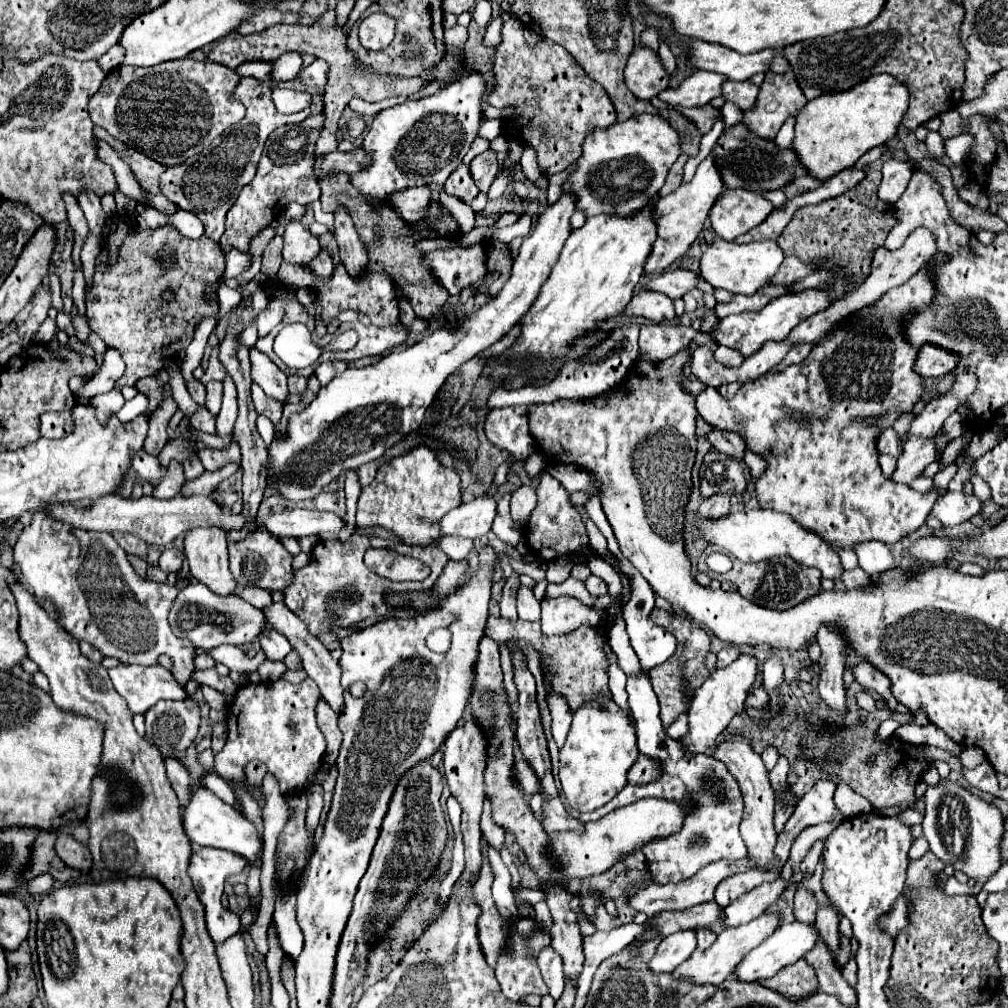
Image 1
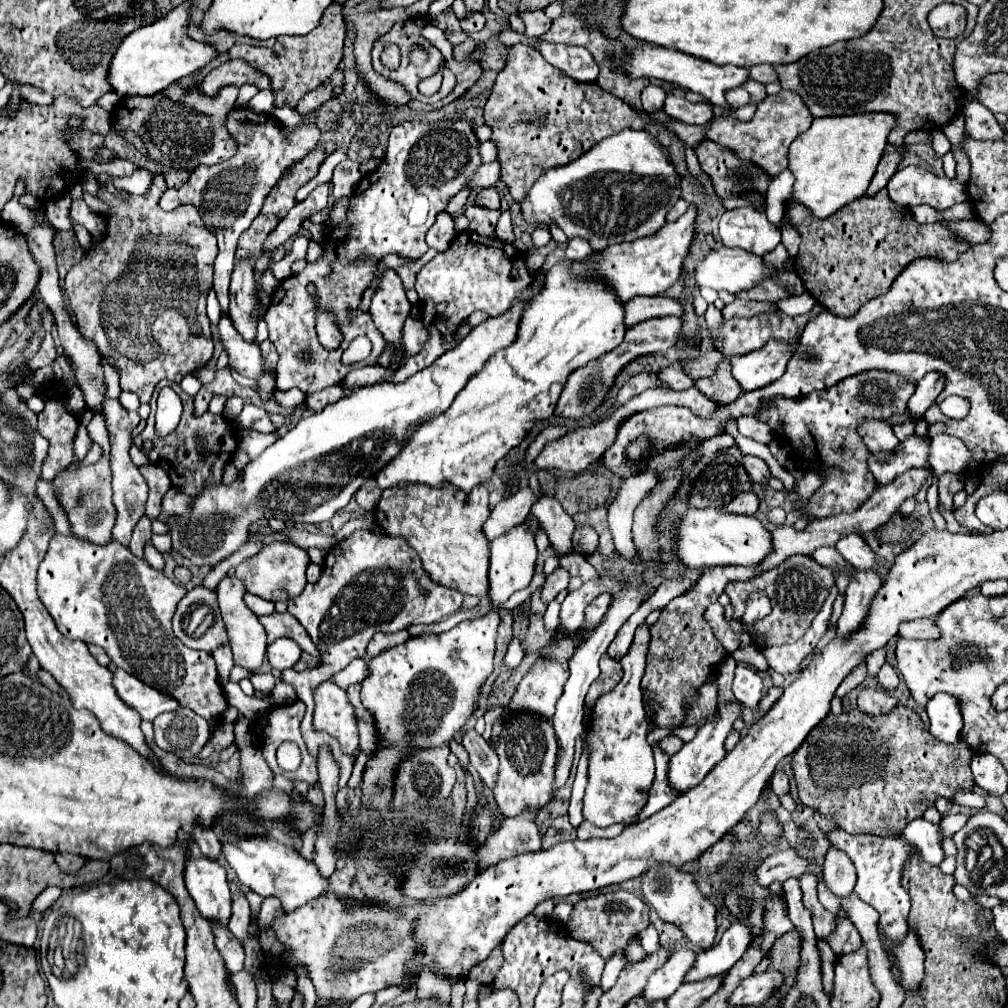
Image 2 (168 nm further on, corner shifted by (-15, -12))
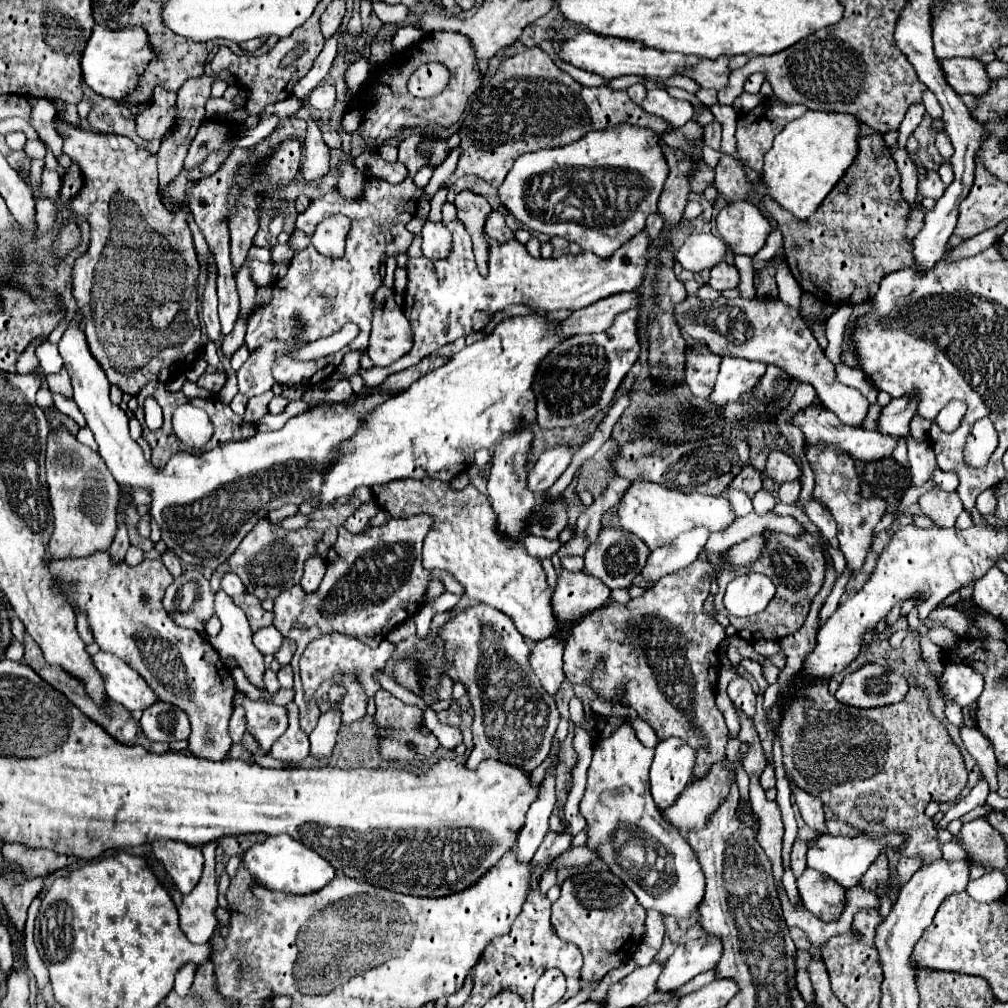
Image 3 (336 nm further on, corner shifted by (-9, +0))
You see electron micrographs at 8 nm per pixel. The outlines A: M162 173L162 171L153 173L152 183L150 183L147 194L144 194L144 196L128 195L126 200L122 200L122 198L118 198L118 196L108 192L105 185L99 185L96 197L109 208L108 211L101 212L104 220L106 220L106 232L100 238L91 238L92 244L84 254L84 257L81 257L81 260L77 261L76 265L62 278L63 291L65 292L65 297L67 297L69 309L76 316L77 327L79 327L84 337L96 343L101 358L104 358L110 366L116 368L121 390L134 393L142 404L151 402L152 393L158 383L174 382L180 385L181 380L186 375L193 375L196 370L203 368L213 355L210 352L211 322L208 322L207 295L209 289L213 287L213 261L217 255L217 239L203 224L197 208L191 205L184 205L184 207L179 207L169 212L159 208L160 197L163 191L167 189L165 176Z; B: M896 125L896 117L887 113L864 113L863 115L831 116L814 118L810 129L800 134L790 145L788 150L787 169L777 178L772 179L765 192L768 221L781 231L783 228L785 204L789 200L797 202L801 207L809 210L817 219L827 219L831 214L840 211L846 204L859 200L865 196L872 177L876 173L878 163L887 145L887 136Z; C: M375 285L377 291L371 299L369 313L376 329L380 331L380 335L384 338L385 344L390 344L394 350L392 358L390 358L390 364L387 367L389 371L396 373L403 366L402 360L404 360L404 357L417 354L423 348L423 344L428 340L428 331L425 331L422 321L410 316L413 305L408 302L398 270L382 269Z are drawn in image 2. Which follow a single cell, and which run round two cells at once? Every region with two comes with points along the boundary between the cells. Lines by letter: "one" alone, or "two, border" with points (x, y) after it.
A: one
B: two, border (787, 168), (792, 174), (790, 199)
C: two, border (409, 315), (404, 320), (402, 326), (402, 344), (405, 356)

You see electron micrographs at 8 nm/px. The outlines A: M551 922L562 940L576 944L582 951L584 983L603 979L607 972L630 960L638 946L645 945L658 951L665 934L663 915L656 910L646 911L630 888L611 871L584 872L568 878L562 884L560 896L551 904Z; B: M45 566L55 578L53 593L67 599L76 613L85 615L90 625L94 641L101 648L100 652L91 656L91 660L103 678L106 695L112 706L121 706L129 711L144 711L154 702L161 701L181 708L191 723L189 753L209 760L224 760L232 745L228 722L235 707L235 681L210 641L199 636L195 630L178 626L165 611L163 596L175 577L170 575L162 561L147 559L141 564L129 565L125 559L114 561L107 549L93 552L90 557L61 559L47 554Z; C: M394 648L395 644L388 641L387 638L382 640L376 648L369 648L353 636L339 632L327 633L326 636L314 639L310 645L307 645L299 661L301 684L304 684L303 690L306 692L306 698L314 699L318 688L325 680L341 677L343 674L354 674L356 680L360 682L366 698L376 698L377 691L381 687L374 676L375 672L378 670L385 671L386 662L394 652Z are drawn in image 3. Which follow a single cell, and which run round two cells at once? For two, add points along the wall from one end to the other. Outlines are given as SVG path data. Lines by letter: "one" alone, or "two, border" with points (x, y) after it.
A: two, border (646, 911), (644, 931), (640, 940), (641, 944)
B: two, border (101, 651), (111, 652), (129, 665), (145, 681), (158, 700)
C: one

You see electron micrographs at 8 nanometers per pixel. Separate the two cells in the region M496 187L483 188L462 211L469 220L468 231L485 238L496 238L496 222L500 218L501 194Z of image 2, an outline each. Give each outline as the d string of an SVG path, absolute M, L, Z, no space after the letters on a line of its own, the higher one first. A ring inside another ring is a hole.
M496 187L483 188L476 194L476 198L472 198L471 202L476 207L488 208L489 211L495 211L500 209L501 194L498 193Z
M470 202L462 214L469 220L468 231L475 232L479 236L485 236L485 238L496 238L496 222L501 215L500 209L489 211L488 208L476 207Z

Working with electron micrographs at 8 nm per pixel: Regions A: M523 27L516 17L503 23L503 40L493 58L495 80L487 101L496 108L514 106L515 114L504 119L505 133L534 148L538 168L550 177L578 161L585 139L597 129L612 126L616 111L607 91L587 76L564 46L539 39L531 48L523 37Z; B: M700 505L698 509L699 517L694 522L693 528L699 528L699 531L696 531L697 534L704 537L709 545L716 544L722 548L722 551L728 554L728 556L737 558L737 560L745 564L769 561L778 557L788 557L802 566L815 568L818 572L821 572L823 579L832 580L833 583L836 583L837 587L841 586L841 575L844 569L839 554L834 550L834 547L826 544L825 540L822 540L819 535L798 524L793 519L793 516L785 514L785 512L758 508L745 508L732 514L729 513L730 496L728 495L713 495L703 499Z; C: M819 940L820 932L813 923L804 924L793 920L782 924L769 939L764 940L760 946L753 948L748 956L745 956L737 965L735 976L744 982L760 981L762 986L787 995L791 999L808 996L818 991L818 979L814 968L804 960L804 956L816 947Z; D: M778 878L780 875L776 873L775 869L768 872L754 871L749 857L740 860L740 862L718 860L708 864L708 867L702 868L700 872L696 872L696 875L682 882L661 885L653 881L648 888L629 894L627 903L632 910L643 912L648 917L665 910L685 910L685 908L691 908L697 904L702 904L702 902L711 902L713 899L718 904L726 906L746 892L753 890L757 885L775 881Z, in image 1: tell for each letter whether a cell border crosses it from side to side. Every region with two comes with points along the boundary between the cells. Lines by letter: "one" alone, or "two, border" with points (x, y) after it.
A: one
B: two, border (729, 514), (711, 520), (699, 516)
C: two, border (803, 959), (801, 958), (789, 965), (784, 965), (773, 975), (764, 977), (760, 981)
D: two, border (751, 868), (726, 876), (716, 886), (713, 892), (714, 898)

